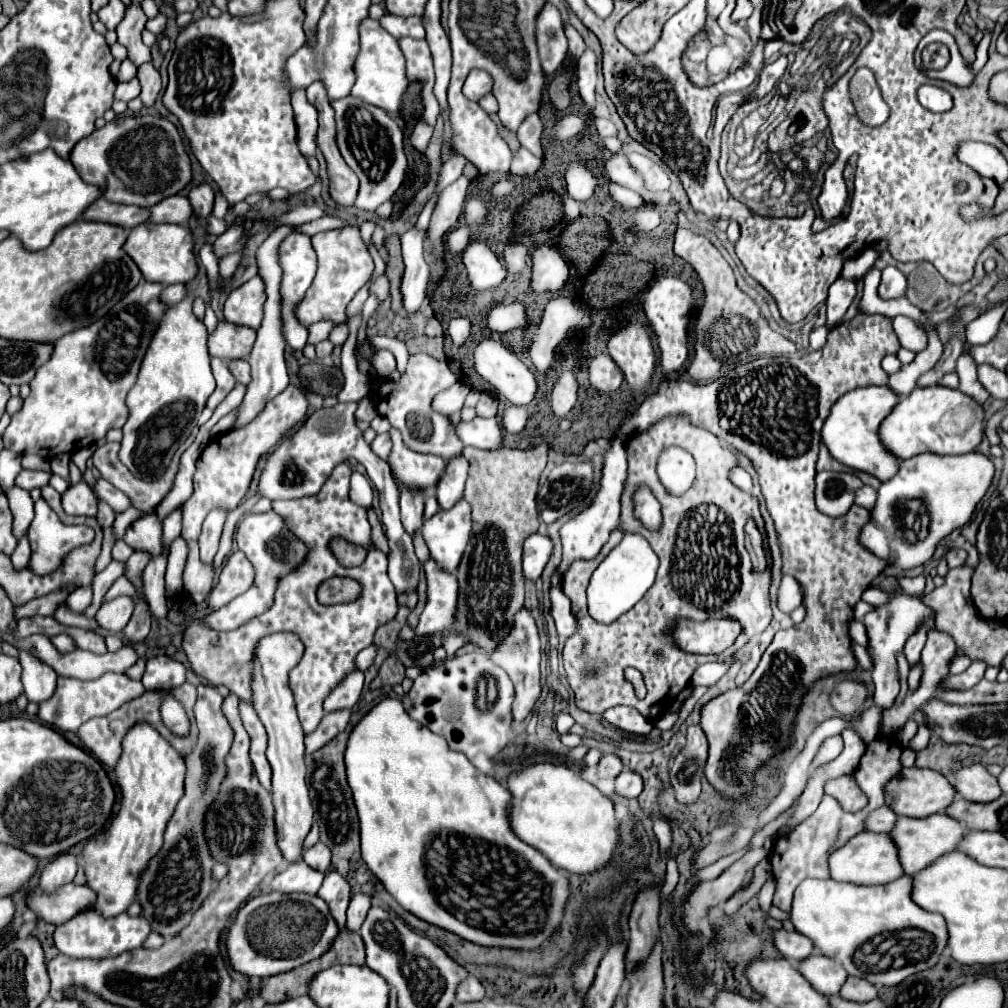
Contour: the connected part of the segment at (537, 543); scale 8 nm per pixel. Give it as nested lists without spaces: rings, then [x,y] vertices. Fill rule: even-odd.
[[[532,534],[524,542],[524,554],[522,554],[522,568],[526,580],[538,580],[548,558],[552,554],[552,542],[550,538],[542,534]]]

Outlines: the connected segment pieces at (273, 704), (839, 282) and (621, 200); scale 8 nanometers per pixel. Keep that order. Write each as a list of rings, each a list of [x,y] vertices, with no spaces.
[[[278,632],[262,638],[256,650],[252,677],[254,709],[267,732],[268,762],[272,766],[272,804],[276,838],[282,856],[288,862],[302,860],[304,838],[310,832],[314,808],[306,786],[306,762],[304,762],[304,732],[298,722],[292,692],[288,690],[288,672],[304,654],[304,644],[292,632]]]
[[[839,277],[829,288],[826,299],[826,327],[831,330],[842,322],[854,300],[855,281]]]
[[[614,182],[610,184],[608,192],[610,192],[610,196],[612,196],[618,204],[622,204],[624,208],[640,208],[640,206],[644,204],[644,200],[642,200],[640,194],[636,194],[636,192],[630,190],[630,188],[618,186],[618,184],[614,184]]]

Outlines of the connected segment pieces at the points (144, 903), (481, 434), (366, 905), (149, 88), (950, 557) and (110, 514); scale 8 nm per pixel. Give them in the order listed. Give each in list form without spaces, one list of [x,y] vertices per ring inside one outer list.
[[[200,684],[197,686],[194,718],[198,724],[198,740],[192,746],[192,752],[186,754],[186,782],[184,796],[176,804],[172,818],[168,820],[164,832],[164,844],[156,856],[150,858],[146,870],[140,874],[136,900],[142,906],[142,916],[150,922],[154,932],[160,932],[164,938],[174,938],[182,932],[204,904],[204,900],[214,890],[212,866],[214,858],[206,840],[206,812],[212,806],[214,798],[220,794],[220,784],[226,774],[226,754],[234,742],[234,730],[228,724],[222,712],[224,698],[216,688]]]
[[[476,416],[472,422],[460,422],[456,432],[464,446],[472,446],[478,450],[502,450],[504,448],[504,426],[498,418],[480,418]]]
[[[354,894],[350,900],[350,908],[348,908],[346,932],[358,932],[360,926],[364,924],[368,910],[370,910],[370,898],[364,894]]]
[[[144,62],[142,66],[138,66],[138,80],[142,84],[142,92],[140,92],[140,98],[144,102],[144,106],[152,106],[160,88],[162,88],[162,82],[160,82],[160,74],[154,66],[154,62]]]
[[[956,548],[956,550],[948,550],[948,554],[946,554],[946,562],[948,562],[950,568],[966,564],[966,558],[968,558],[966,550],[960,550],[960,548]]]
[[[100,502],[100,516],[96,516],[96,518],[98,518],[100,526],[106,530],[106,528],[110,528],[110,526],[112,526],[112,522],[114,522],[114,518],[116,518],[116,512],[114,512],[108,504]]]

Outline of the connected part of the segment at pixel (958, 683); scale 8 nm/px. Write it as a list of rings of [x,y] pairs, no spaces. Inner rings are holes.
[[[974,662],[966,672],[958,674],[958,676],[950,674],[940,684],[940,688],[944,688],[944,690],[970,690],[970,688],[974,688],[984,678],[984,670],[986,670],[984,662]]]

